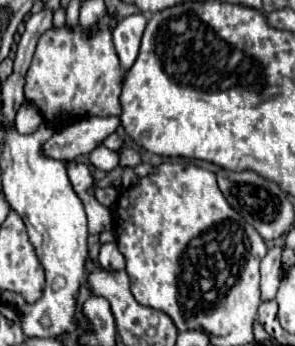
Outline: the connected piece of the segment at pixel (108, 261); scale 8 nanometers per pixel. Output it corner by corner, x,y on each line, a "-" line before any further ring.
115,242
103,244
99,252
99,264
107,270
123,270
125,268
125,258
121,256
119,248

